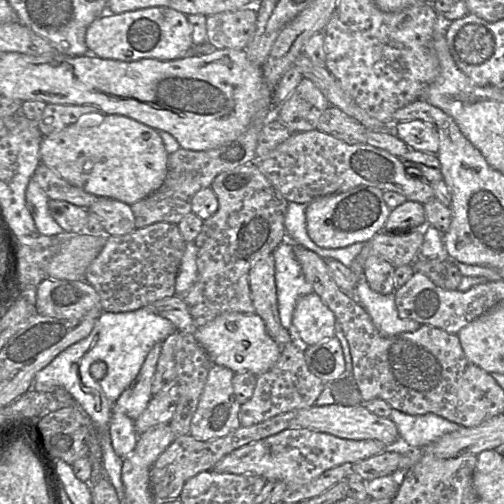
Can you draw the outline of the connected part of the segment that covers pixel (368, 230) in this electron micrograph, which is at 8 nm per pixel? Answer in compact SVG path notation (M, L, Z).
M360 185L343 193L318 197L308 203L306 229L317 246L343 248L354 243L365 243L382 232L391 210L383 199L381 189Z

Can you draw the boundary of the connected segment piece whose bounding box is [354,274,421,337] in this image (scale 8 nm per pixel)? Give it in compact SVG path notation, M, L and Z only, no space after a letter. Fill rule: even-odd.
M364 274L358 279L354 297L368 312L373 324L383 337L413 332L421 326L414 320L401 318L395 304L394 292L381 294L372 290Z

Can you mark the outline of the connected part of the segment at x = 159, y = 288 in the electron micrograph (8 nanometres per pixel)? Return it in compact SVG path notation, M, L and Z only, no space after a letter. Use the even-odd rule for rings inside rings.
M158 222L135 229L122 236L108 236L100 254L86 270L85 280L96 290L103 312L120 313L138 310L175 294L175 284L186 242L176 224Z

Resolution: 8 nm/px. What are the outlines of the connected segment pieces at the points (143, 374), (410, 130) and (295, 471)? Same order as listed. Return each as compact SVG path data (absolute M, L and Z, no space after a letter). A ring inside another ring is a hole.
M162 342L156 343L131 384L122 392L112 405L113 412L120 412L135 421L146 409L153 397L151 392L152 379L155 374L158 358L161 354Z
M408 120L393 123L394 134L410 149L426 153L437 153L439 141L431 125L422 120Z
M294 428L235 449L219 460L212 470L220 473L257 475L267 481L281 480L287 486L304 485L331 468L365 460L387 449L388 447L379 440L350 440L305 428Z

